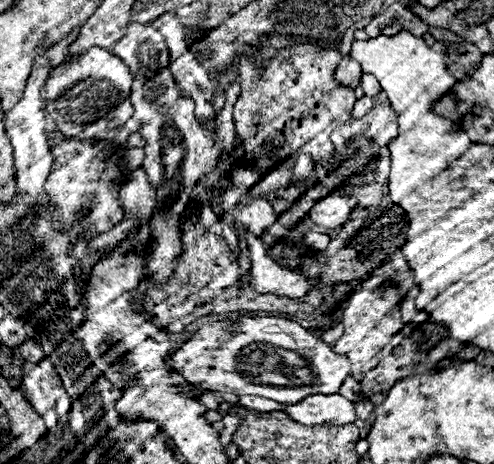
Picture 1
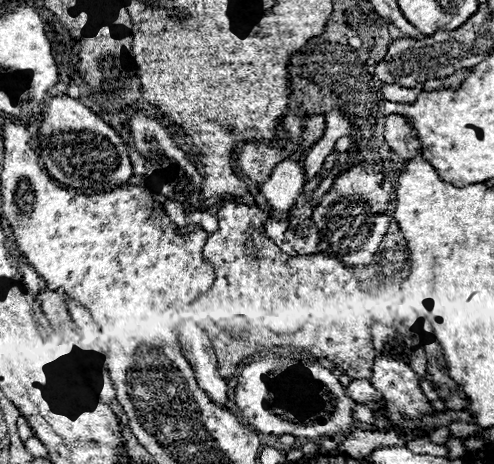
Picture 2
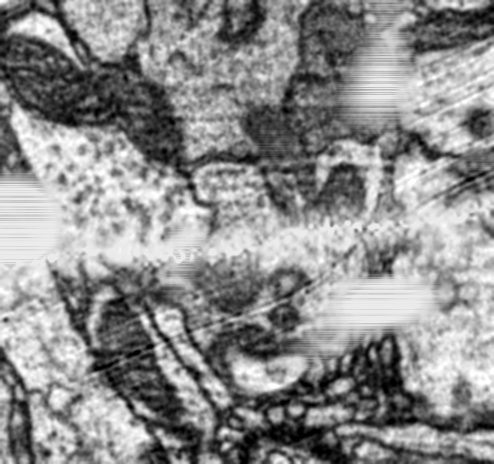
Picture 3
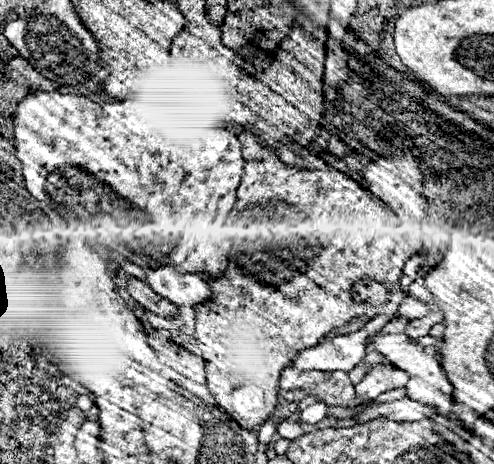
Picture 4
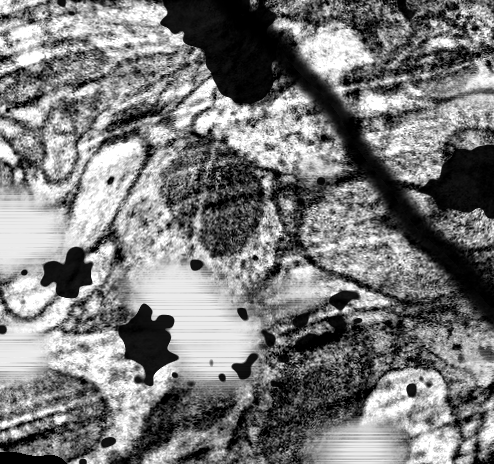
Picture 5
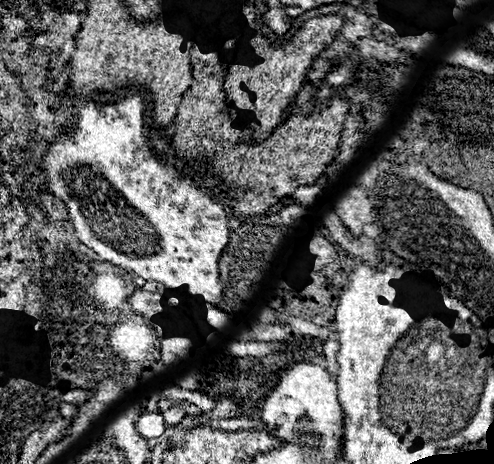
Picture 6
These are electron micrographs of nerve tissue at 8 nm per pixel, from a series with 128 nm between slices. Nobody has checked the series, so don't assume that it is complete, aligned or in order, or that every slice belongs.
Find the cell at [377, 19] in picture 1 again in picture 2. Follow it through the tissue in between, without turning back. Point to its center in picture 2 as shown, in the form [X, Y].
[408, 61]

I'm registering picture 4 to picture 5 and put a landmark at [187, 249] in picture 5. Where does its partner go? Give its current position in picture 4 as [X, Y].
[346, 256]

